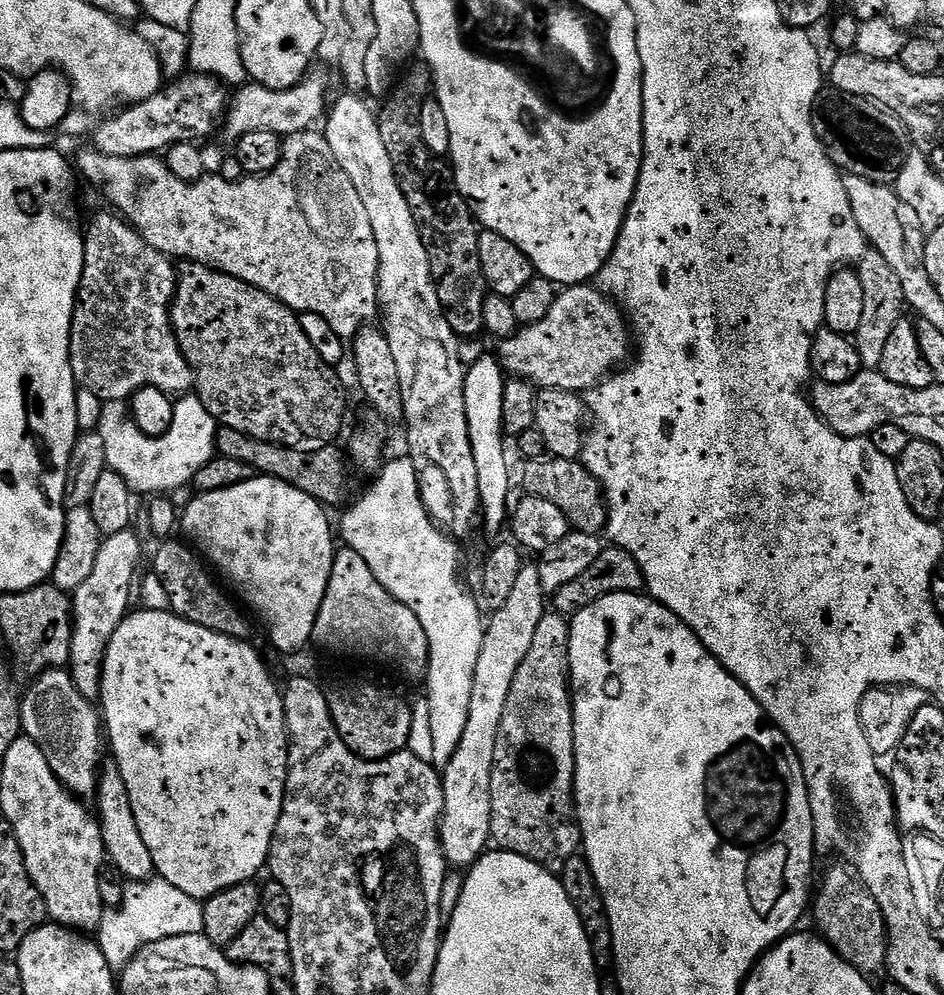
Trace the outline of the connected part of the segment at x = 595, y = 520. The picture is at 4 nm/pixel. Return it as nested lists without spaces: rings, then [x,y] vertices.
[[[560,456],[529,460],[523,465],[524,488],[529,496],[544,498],[552,505],[558,506],[566,516],[571,527],[577,532],[591,536],[600,536],[608,526],[608,502],[604,499],[604,488],[586,470],[580,460],[563,460]]]

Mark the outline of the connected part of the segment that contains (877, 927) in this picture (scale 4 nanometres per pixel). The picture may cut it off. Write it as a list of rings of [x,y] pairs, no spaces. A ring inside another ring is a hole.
[[[851,863],[836,864],[815,889],[810,912],[816,915],[819,935],[828,941],[838,955],[850,966],[865,974],[885,971],[888,963],[888,927],[878,902],[860,881]]]

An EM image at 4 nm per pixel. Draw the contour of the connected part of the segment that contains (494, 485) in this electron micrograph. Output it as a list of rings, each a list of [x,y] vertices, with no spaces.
[[[482,356],[467,367],[464,375],[463,400],[466,402],[467,433],[470,434],[471,454],[474,455],[480,500],[480,516],[487,534],[494,538],[505,529],[510,516],[510,490],[512,476],[506,454],[503,395],[506,373],[495,356]]]

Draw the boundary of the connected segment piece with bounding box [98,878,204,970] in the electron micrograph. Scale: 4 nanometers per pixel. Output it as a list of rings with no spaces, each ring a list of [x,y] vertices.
[[[153,878],[147,882],[132,882],[127,885],[123,904],[102,918],[98,929],[98,943],[108,965],[114,970],[122,970],[148,944],[186,934],[199,936],[203,931],[203,903],[190,898],[190,894],[182,894],[182,890],[170,886],[170,882]]]

